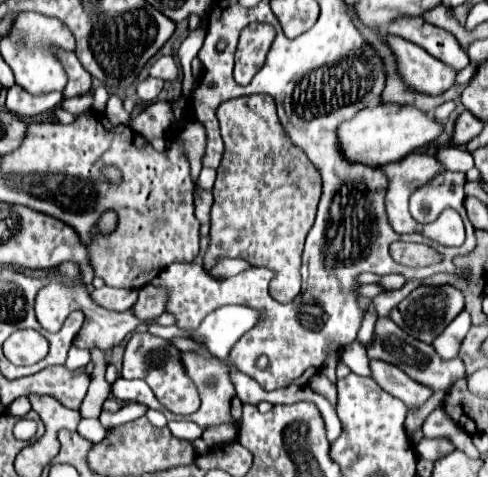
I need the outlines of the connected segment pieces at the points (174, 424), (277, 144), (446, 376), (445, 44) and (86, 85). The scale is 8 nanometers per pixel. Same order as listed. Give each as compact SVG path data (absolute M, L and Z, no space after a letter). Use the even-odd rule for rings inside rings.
M170 421L168 427L170 427L174 437L186 439L186 441L194 441L194 439L198 439L202 435L202 429L192 421Z
M250 95L224 101L218 107L216 117L220 121L224 155L212 191L214 205L212 205L210 247L204 257L204 269L210 271L210 267L216 263L220 255L240 257L256 267L268 267L278 273L278 277L274 277L269 284L271 296L280 303L290 303L300 293L300 255L304 249L304 239L312 229L318 199L322 193L320 171L298 147L292 147L292 143L288 143L288 137L280 127L272 97Z
M378 317L374 337L366 349L370 359L380 359L400 367L408 377L412 377L420 385L430 385L428 389L432 391L444 391L448 385L456 381L456 377L464 377L464 363L460 363L460 357L448 361L442 359L436 351L432 351L432 345L412 339L396 323L392 323L390 317Z
M408 15L398 17L388 25L388 33L400 35L420 45L432 57L440 59L442 63L446 63L456 71L464 69L470 63L468 55L462 51L462 47L458 47L456 37L452 33L426 23L422 17L408 17Z
M56 51L56 57L64 63L64 71L68 75L68 83L62 91L64 97L74 97L74 95L86 95L92 93L94 87L92 87L92 77L88 75L88 71L84 71L84 67L80 65L78 57L74 53L68 53L68 51ZM74 89L74 91L72 91ZM76 89L80 89L76 93ZM72 93L72 95L70 95Z

